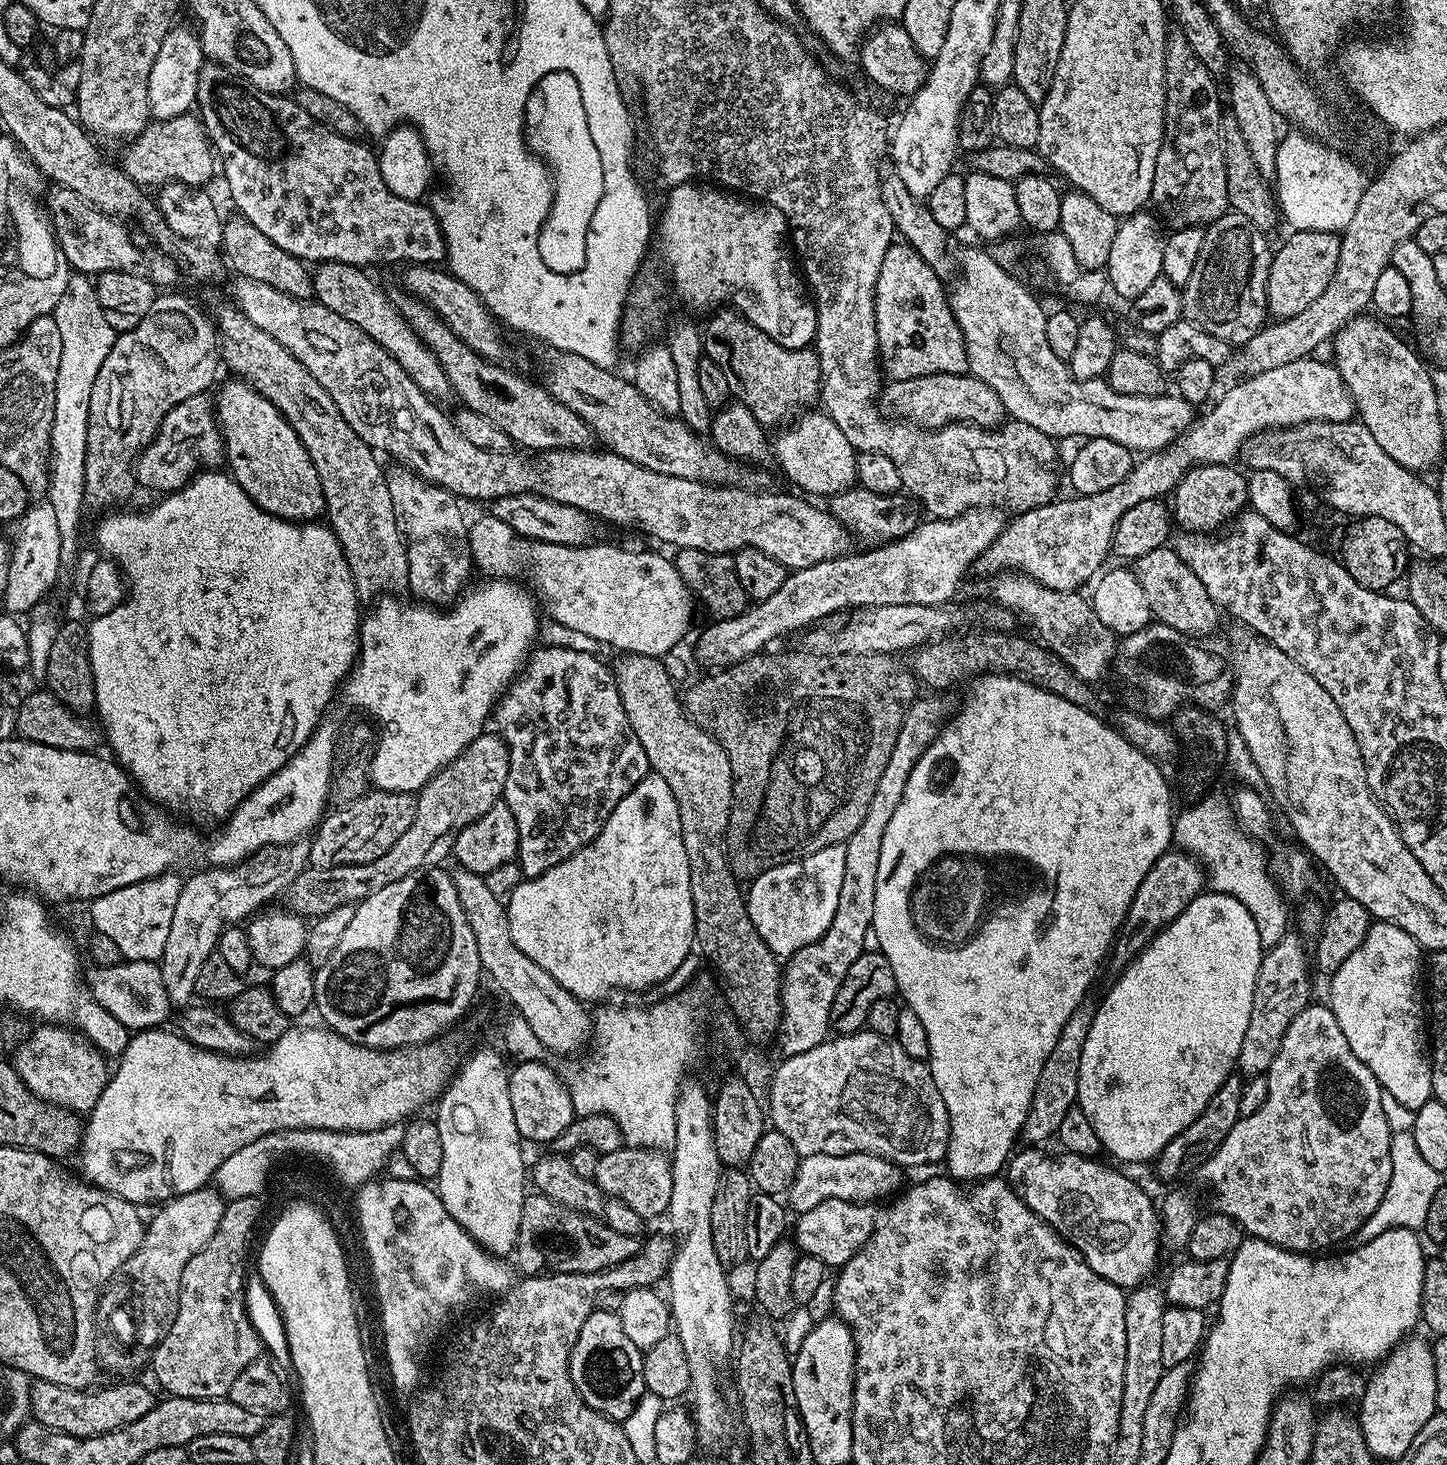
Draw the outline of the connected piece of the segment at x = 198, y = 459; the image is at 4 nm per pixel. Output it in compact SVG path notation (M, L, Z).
M204 394L191 396L186 398L186 402L178 402L178 406L174 406L174 410L162 418L156 437L136 457L136 483L141 489L160 492L156 494L177 492L197 472L215 469L219 465L216 463L224 459L224 437L216 422L213 401Z

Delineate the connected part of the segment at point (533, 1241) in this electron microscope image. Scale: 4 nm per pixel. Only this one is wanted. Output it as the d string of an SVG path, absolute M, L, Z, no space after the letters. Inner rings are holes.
M528 1194L524 1198L514 1249L515 1267L520 1267L524 1276L539 1276L545 1269L552 1272L601 1272L627 1256L636 1255L641 1247L637 1237L614 1230L603 1219L575 1212L545 1196Z

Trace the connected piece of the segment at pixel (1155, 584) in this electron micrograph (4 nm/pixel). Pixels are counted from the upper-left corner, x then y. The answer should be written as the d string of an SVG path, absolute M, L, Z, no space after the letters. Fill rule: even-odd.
M1175 547L1155 548L1150 554L1138 557L1134 561L1134 571L1138 582L1142 582L1142 590L1146 590L1152 615L1159 623L1193 638L1204 638L1215 626L1218 615L1215 602L1206 594L1206 586L1198 582L1198 574L1178 558Z

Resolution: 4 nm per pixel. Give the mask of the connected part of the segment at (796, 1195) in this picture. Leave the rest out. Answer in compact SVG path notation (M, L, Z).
M865 1152L810 1154L799 1161L797 1173L794 1174L793 1182L786 1193L786 1204L793 1213L799 1214L806 1210L814 1210L818 1202L826 1202L830 1198L876 1202L879 1196L901 1187L900 1172L901 1169L892 1161Z

